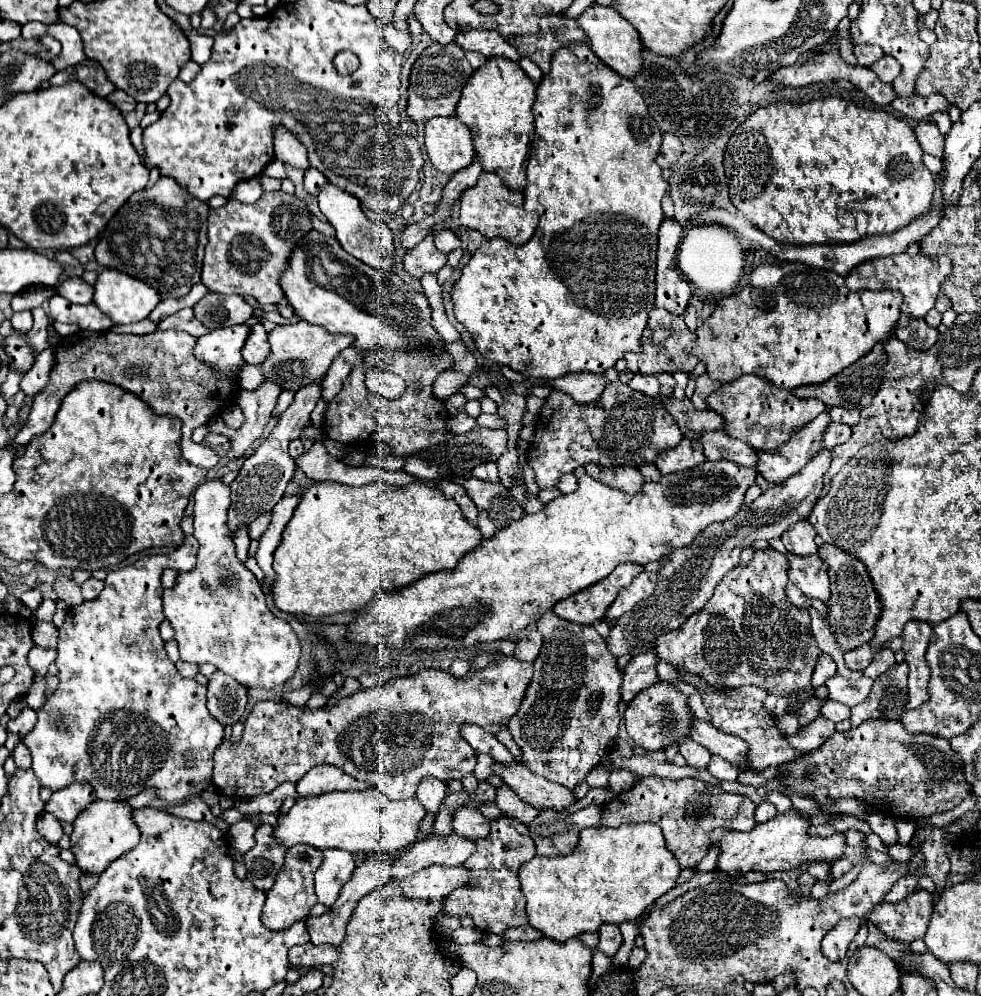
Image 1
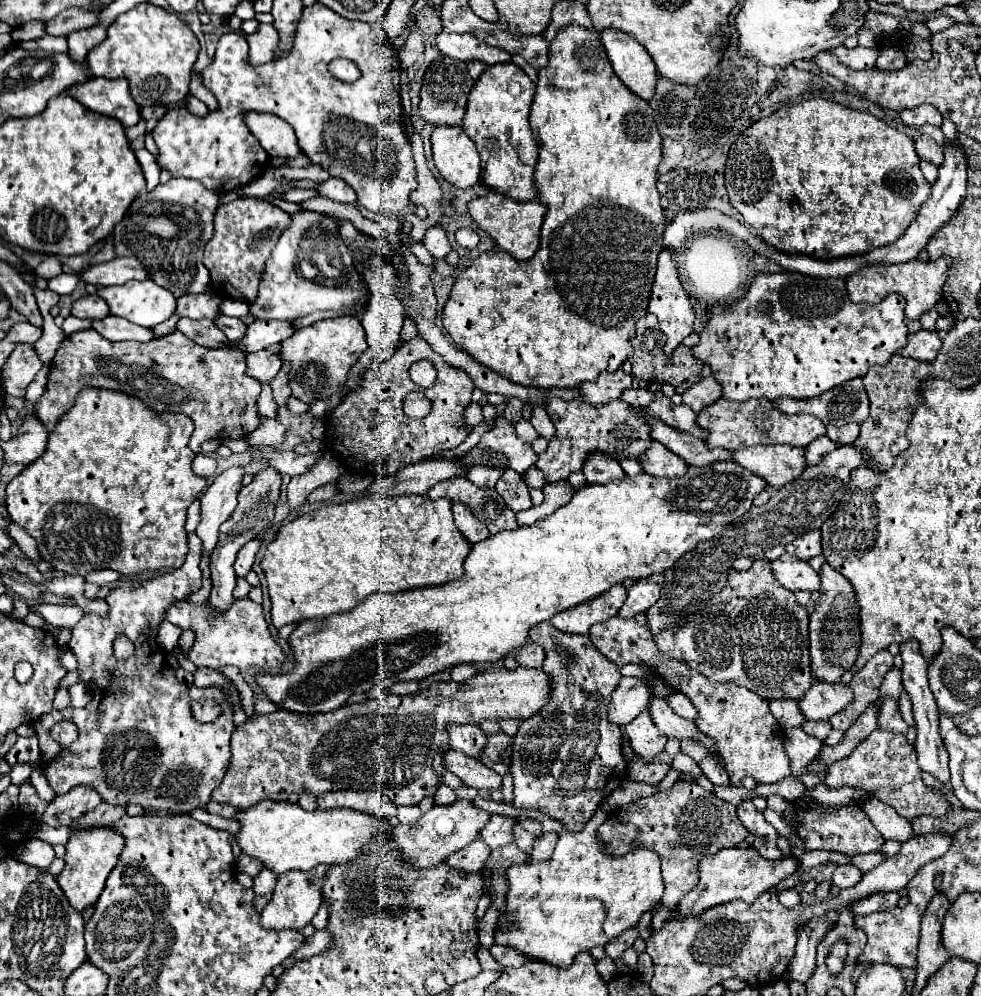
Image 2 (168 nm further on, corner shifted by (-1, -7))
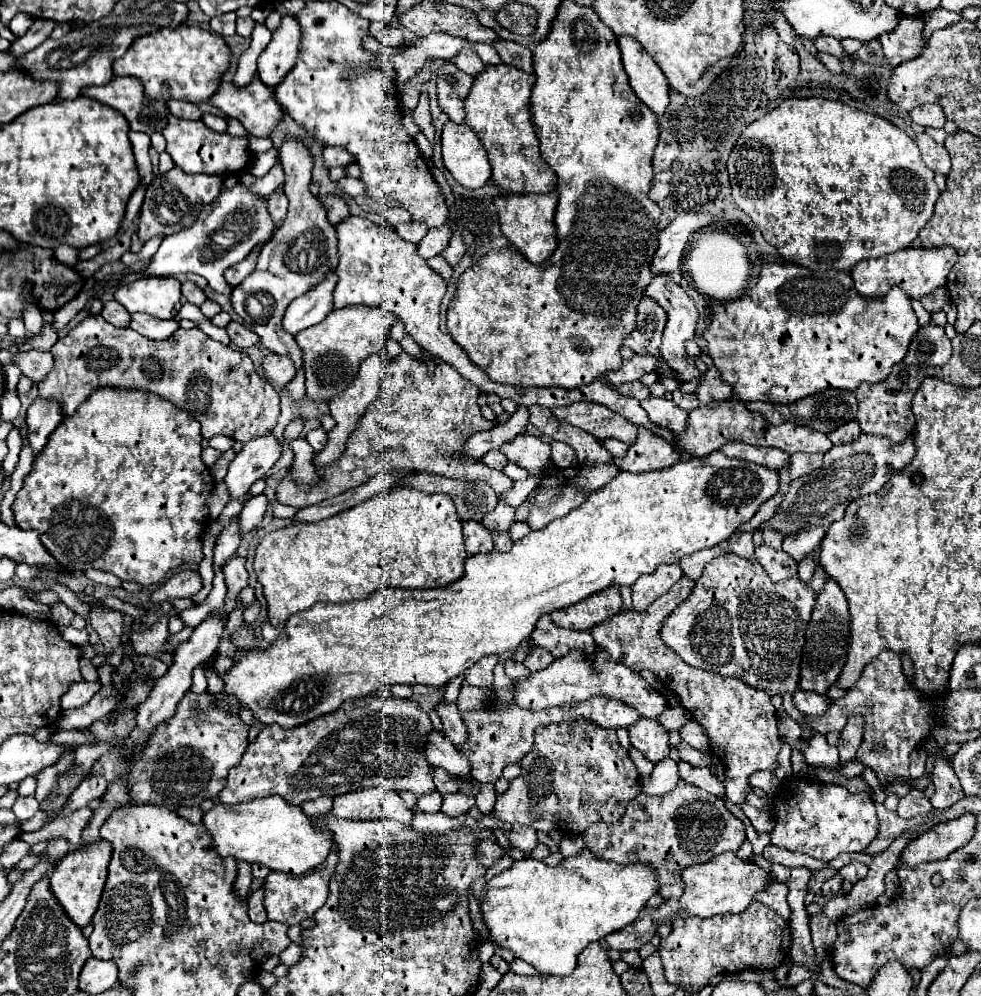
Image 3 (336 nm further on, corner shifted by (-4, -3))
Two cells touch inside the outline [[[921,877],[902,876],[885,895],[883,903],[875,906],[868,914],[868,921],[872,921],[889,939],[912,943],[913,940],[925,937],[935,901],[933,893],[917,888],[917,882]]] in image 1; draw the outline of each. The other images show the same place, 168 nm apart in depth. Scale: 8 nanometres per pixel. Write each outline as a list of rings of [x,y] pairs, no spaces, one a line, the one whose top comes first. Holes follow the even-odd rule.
[[[902,876],[901,879],[897,880],[889,893],[885,895],[884,902],[895,903],[900,900],[905,900],[907,896],[913,894],[913,892],[917,892],[919,888],[917,888],[917,882],[919,882],[919,878],[922,876]]]
[[[917,890],[905,900],[884,902],[868,914],[872,921],[889,939],[912,943],[925,937],[934,910],[934,894]]]

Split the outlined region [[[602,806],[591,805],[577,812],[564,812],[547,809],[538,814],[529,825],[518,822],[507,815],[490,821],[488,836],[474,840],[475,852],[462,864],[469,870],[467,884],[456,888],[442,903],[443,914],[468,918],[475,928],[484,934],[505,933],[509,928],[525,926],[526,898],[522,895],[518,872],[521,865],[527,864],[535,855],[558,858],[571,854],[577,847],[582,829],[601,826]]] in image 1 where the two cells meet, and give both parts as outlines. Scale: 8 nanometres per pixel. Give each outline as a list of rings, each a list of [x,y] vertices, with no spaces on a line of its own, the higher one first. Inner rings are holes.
[[[591,805],[577,812],[547,809],[528,825],[536,855],[558,858],[571,854],[577,847],[582,829],[601,826],[602,806]]]
[[[507,815],[498,817],[490,821],[488,836],[474,840],[474,844],[475,852],[462,864],[469,870],[469,882],[445,898],[443,914],[457,916],[461,920],[468,918],[484,934],[492,932],[502,935],[509,928],[525,926],[528,924],[526,898],[522,895],[518,872],[521,865],[527,864],[536,855],[528,825]]]

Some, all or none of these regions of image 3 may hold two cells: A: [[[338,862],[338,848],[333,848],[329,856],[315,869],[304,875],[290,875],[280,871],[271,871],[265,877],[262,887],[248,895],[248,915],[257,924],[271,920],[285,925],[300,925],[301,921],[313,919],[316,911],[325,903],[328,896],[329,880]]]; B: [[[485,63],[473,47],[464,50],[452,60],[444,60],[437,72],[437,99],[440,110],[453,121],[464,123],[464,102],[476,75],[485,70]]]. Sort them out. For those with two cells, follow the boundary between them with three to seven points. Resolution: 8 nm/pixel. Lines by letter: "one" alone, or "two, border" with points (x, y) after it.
A: two, border (262, 886), (263, 906), (268, 919)
B: two, border (452, 60), (458, 68), (473, 78)

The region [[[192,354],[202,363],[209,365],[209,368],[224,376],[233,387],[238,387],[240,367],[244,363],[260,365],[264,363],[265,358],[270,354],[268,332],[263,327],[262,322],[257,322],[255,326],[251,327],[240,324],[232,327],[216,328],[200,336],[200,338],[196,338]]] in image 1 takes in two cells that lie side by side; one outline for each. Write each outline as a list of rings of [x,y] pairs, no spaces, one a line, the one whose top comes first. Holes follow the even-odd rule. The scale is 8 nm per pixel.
[[[257,322],[255,326],[250,327],[249,334],[243,345],[243,359],[245,359],[245,363],[260,365],[264,363],[268,354],[270,354],[270,343],[267,329],[263,327],[262,322]]]
[[[244,324],[216,328],[196,338],[193,356],[224,376],[233,387],[238,387],[240,367],[245,363],[242,348],[250,327]]]

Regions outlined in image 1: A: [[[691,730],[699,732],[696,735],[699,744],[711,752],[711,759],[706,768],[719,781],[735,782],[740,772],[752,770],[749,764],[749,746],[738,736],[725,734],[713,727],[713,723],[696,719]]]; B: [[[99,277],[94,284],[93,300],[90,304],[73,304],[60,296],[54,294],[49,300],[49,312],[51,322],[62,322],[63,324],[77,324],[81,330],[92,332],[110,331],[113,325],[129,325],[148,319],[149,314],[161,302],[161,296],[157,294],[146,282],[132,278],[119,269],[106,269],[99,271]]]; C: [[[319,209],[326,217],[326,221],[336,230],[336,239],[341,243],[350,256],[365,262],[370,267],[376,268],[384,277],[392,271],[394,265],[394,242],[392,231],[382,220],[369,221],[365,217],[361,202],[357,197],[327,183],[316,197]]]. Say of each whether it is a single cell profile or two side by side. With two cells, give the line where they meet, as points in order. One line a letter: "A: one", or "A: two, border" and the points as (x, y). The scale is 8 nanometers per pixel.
A: two, border (711, 755), (719, 755), (732, 763), (740, 771)
B: two, border (92, 301), (103, 313), (114, 324)
C: one

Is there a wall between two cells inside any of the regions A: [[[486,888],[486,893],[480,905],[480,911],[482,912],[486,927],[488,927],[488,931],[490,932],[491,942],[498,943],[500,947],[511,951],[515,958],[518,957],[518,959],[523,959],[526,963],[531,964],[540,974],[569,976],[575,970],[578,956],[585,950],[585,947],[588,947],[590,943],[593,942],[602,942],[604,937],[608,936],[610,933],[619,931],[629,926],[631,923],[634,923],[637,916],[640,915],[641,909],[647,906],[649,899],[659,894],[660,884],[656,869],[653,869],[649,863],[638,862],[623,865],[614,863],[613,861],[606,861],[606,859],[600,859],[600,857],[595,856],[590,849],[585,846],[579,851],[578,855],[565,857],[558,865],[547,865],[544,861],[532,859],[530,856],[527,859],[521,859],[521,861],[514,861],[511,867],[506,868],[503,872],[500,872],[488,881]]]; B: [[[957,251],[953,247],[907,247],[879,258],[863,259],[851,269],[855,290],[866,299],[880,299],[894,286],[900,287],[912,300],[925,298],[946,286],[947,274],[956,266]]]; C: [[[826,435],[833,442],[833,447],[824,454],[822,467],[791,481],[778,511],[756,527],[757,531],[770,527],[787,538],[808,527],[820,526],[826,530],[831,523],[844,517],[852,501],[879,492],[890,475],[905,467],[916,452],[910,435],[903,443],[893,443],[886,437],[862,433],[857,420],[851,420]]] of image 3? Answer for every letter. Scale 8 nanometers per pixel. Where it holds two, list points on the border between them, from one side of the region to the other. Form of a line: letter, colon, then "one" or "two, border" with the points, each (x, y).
A: one
B: one
C: two, border (862, 434), (850, 442), (833, 445)

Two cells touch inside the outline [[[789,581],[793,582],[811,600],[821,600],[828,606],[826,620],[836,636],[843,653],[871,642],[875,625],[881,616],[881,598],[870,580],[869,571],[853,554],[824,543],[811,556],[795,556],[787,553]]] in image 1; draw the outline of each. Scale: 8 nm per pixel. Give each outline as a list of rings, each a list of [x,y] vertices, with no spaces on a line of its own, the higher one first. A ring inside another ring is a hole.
[[[824,543],[821,548],[818,548],[816,554],[825,563],[830,579],[831,597],[829,602],[826,602],[826,606],[829,608],[826,620],[836,636],[840,650],[845,653],[866,642],[870,643],[882,608],[881,598],[879,598],[877,589],[874,588],[873,582],[870,580],[869,571],[865,564],[856,559],[853,554],[845,553],[841,548],[836,548],[832,544]]]
[[[787,553],[789,581],[793,582],[811,600],[829,602],[831,597],[830,579],[827,568],[819,555],[795,556]]]

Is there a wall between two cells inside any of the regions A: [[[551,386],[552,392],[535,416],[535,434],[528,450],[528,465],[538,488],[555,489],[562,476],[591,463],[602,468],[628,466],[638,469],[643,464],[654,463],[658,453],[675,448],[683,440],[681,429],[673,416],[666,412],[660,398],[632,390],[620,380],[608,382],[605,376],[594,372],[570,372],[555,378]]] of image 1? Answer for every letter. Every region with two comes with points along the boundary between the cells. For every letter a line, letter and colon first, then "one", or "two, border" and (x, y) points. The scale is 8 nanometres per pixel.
A: two, border (608, 382), (595, 401), (591, 403), (578, 403), (563, 391), (553, 389)

